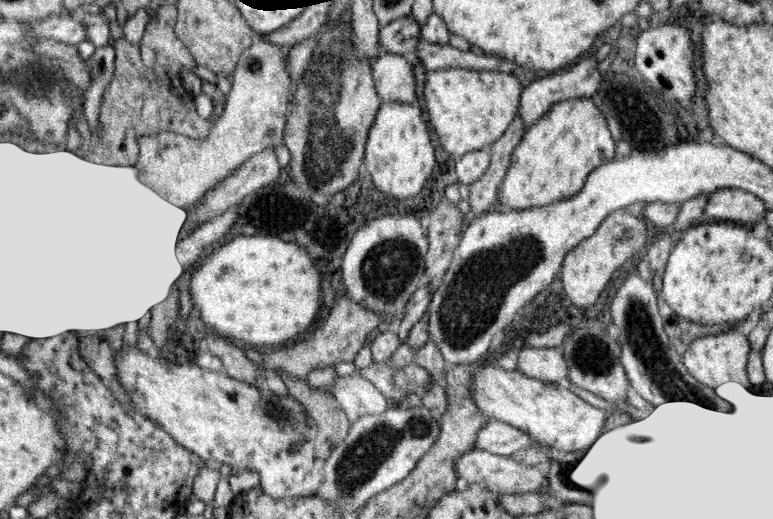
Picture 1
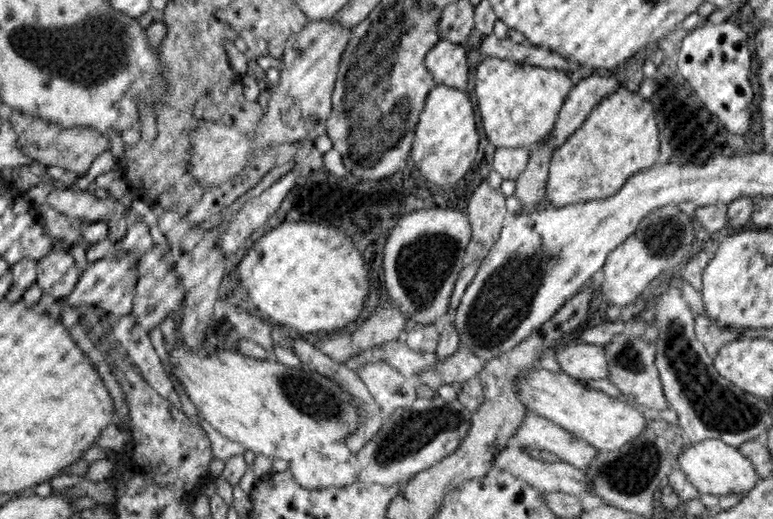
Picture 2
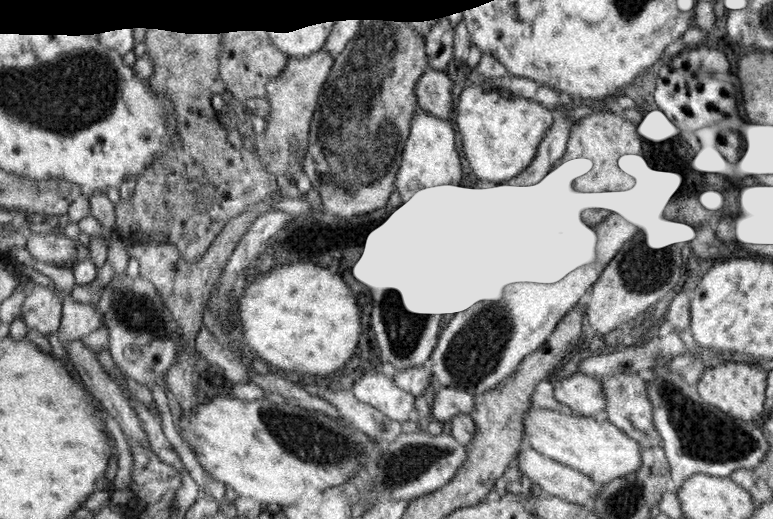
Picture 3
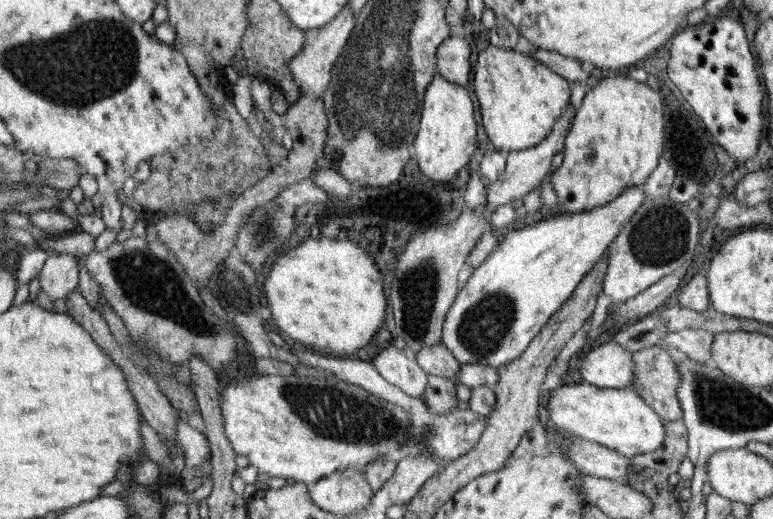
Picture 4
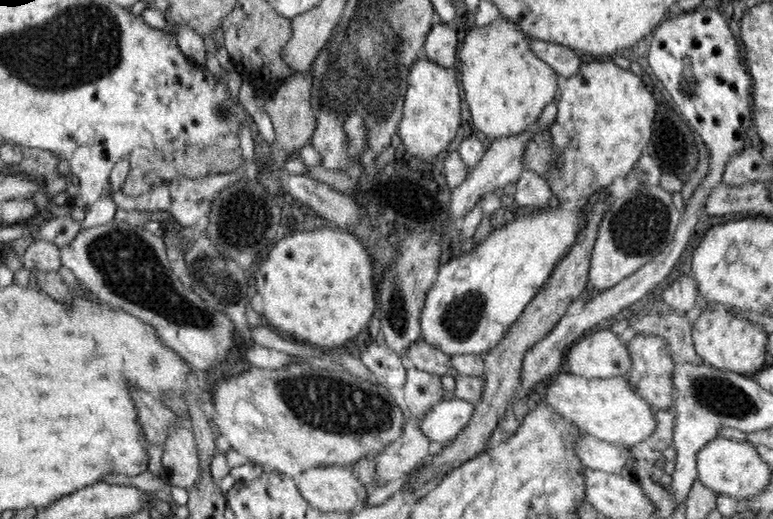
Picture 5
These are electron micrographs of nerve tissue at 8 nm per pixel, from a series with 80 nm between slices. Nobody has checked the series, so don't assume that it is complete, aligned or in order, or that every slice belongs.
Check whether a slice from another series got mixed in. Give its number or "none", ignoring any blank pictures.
none

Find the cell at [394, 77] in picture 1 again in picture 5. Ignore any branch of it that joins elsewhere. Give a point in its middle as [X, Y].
[507, 86]

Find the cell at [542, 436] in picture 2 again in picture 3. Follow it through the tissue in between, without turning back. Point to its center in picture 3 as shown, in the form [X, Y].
[558, 482]

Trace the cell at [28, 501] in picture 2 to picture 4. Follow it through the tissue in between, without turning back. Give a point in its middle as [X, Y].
[94, 518]

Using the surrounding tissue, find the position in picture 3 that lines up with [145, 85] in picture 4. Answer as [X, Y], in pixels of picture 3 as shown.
[133, 111]

